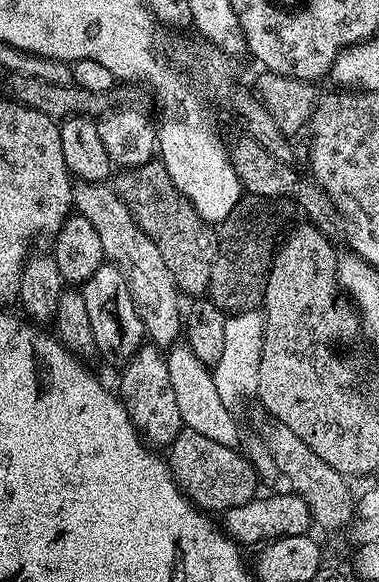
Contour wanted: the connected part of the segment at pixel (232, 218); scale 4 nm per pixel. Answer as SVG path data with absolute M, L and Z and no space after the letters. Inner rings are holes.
M248 193L240 196L222 224L223 253L219 253L219 265L215 265L215 281L210 280L207 288L213 304L227 305L227 309L238 312L247 310L247 305L254 306L255 301L259 301L259 293L263 293L263 277L267 277L267 261L271 261L271 241L275 241L275 233L279 233L279 221L283 221L283 209L279 209L279 205L271 205L270 200Z

